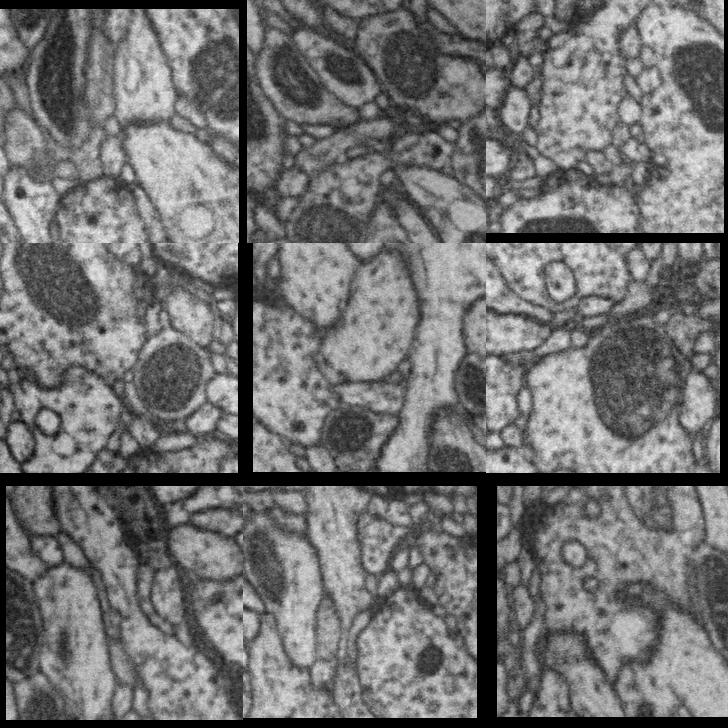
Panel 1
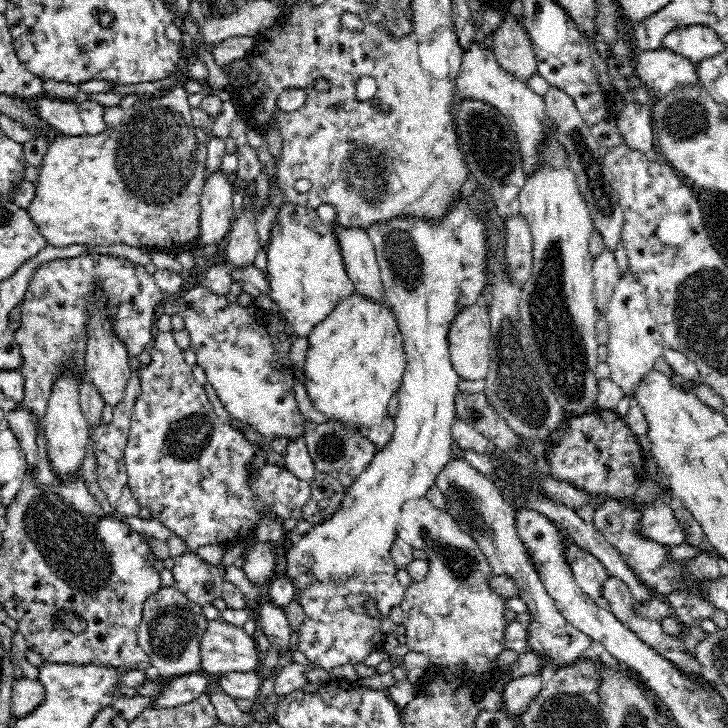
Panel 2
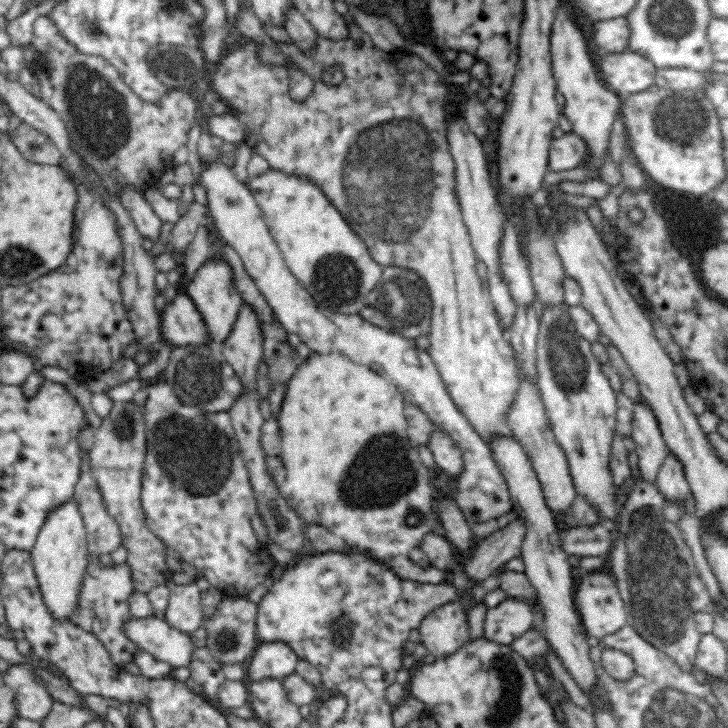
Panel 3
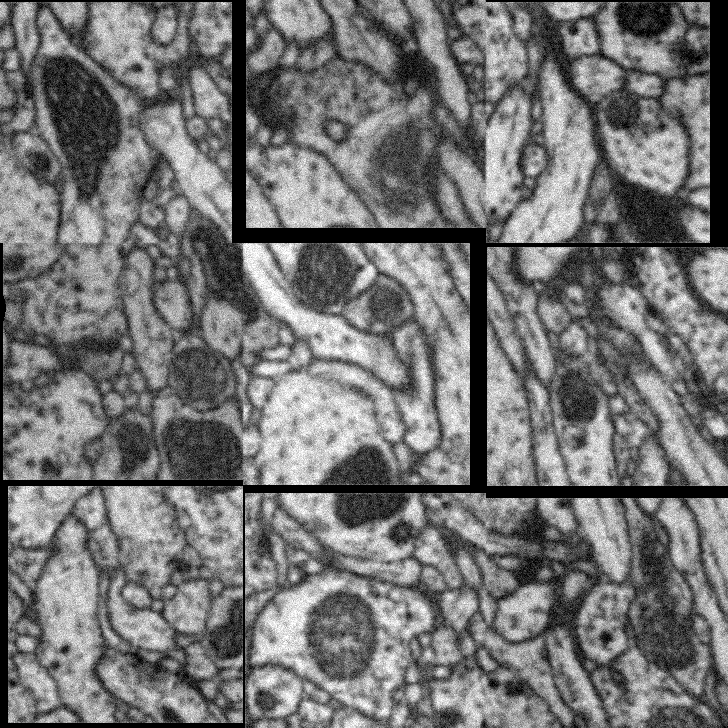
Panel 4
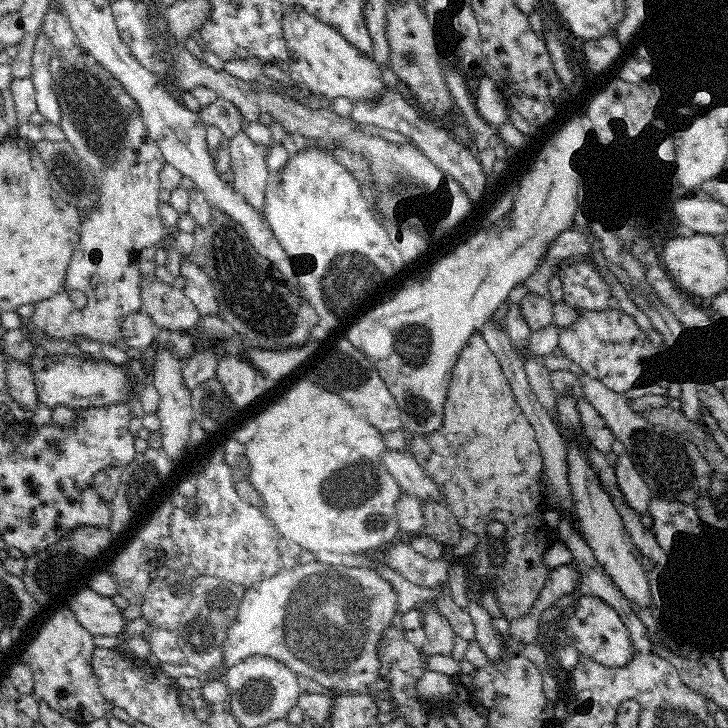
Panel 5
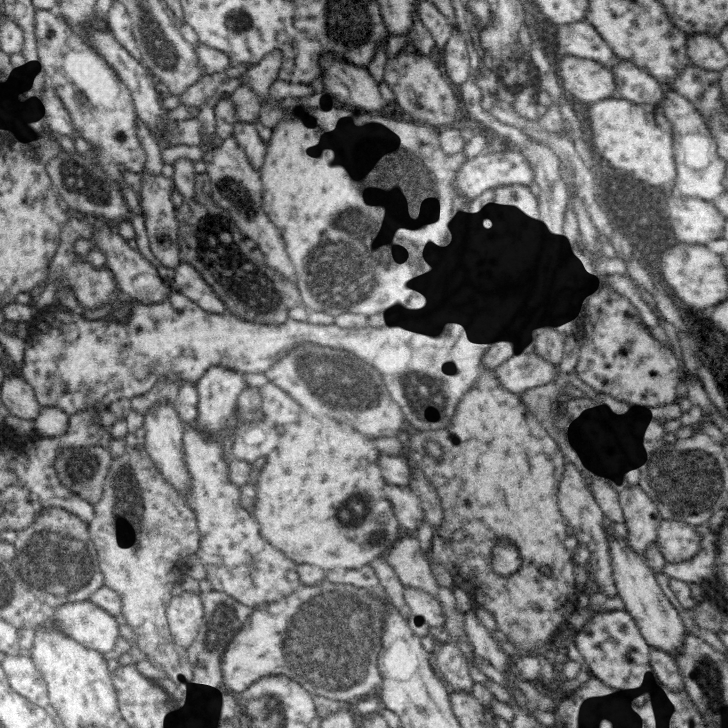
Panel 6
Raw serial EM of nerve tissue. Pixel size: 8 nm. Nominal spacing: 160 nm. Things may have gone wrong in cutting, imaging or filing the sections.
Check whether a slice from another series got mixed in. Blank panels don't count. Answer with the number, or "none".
none

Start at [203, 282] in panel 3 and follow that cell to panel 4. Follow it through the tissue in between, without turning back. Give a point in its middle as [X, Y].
[223, 329]

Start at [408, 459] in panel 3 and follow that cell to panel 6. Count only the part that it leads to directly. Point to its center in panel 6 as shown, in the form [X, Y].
[320, 500]

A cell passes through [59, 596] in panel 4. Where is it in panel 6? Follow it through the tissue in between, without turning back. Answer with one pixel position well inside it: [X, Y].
[81, 688]

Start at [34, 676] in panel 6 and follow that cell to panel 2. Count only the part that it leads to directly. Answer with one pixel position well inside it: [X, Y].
[27, 694]

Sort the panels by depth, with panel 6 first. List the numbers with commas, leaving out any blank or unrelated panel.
6, 5, 4, 3, 2, 1

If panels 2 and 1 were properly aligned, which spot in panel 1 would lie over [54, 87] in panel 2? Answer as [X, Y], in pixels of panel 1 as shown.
[531, 316]

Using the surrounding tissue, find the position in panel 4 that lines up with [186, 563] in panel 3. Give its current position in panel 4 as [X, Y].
[193, 558]

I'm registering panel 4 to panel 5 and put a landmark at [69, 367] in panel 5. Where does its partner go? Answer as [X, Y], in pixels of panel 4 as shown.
[54, 345]

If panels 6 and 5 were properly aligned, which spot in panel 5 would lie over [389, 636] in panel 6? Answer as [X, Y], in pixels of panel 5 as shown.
[378, 625]

